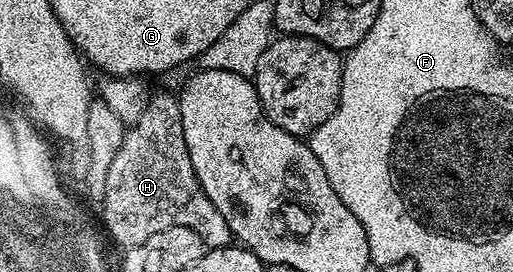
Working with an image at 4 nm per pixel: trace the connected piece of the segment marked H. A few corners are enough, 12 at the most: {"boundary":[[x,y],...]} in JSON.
{"boundary":[[154,92],[107,167],[99,217],[121,247],[171,227],[234,240]]}

